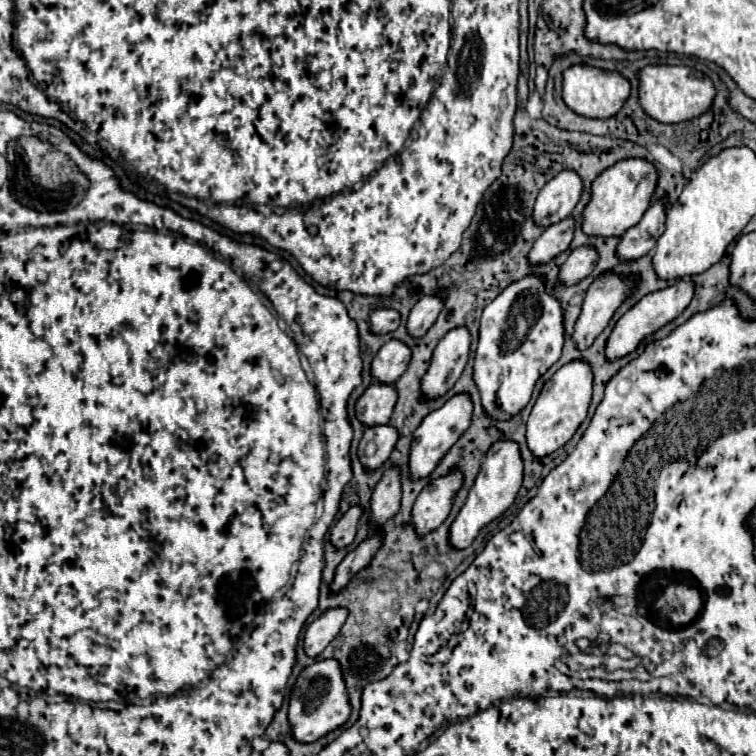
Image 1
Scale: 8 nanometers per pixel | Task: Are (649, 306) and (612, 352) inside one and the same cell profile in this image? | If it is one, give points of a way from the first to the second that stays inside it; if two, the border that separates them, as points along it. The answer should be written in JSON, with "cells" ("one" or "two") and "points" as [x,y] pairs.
{"cells":"one","points":[[626,329]]}

